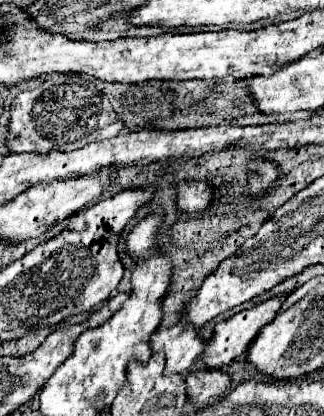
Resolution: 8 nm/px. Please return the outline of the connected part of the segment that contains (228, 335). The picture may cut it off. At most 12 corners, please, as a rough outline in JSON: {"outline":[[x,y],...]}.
{"outline":[[288,294],[218,322],[202,362],[222,368],[276,318]]}

